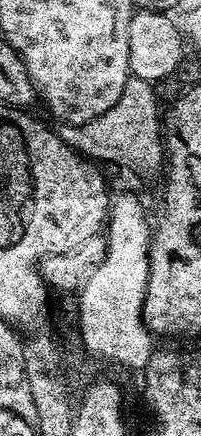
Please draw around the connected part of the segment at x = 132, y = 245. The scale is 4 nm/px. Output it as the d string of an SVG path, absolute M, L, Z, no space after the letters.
M115 194L109 202L106 218L105 255L78 291L79 331L86 351L136 371L144 369L154 351L153 334L143 321L151 226L141 201L134 194Z

